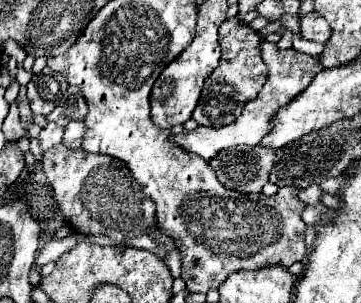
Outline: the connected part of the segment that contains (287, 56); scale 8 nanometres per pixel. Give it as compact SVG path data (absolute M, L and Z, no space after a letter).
M267 41L263 43L263 61L269 67L269 79L263 85L263 89L259 91L257 99L253 99L249 105L245 105L243 113L231 125L197 127L195 131L183 131L173 137L175 143L191 153L197 153L205 161L213 159L219 151L223 151L227 147L257 145L257 141L261 141L261 137L265 137L265 129L269 129L269 117L273 117L273 113L277 113L277 109L281 109L281 105L287 105L289 101L293 101L293 97L297 97L297 93L301 93L301 89L305 89L305 85L309 85L309 81L313 81L313 77L321 71L321 67L317 65L317 57L299 53L295 49L281 51L275 43L267 43Z

